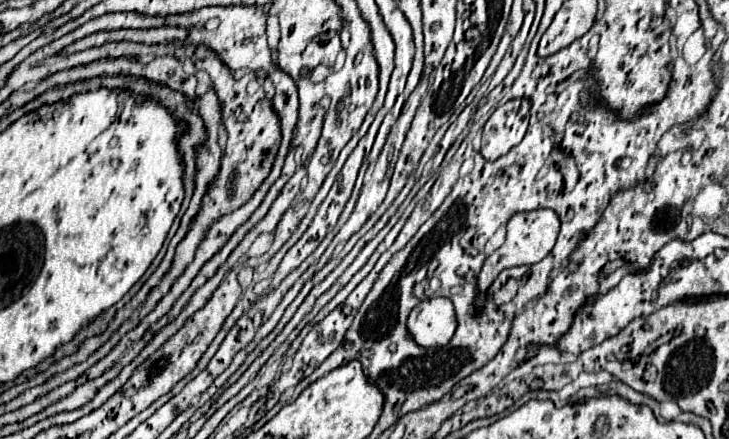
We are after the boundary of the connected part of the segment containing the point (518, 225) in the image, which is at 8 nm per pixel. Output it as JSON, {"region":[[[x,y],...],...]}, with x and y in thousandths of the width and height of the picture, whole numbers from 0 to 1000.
{"region":[[[738,476],[727,483],[713,483],[695,508],[695,544],[693,554],[674,576],[665,590],[665,604],[660,613],[660,622],[654,626],[654,649],[657,649],[657,677],[654,677],[654,699],[663,695],[665,681],[665,663],[671,658],[674,640],[695,608],[709,608],[709,604],[731,604],[737,595],[742,595],[745,585],[750,585],[750,576],[759,567],[761,544],[767,535],[767,494],[756,476]]]}

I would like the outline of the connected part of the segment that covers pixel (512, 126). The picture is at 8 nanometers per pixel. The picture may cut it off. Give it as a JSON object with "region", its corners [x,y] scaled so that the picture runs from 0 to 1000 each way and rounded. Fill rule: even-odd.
{"region":[[[704,226],[682,244],[663,289],[660,353],[668,367],[679,367],[709,330],[720,303],[726,267],[726,226]]]}

